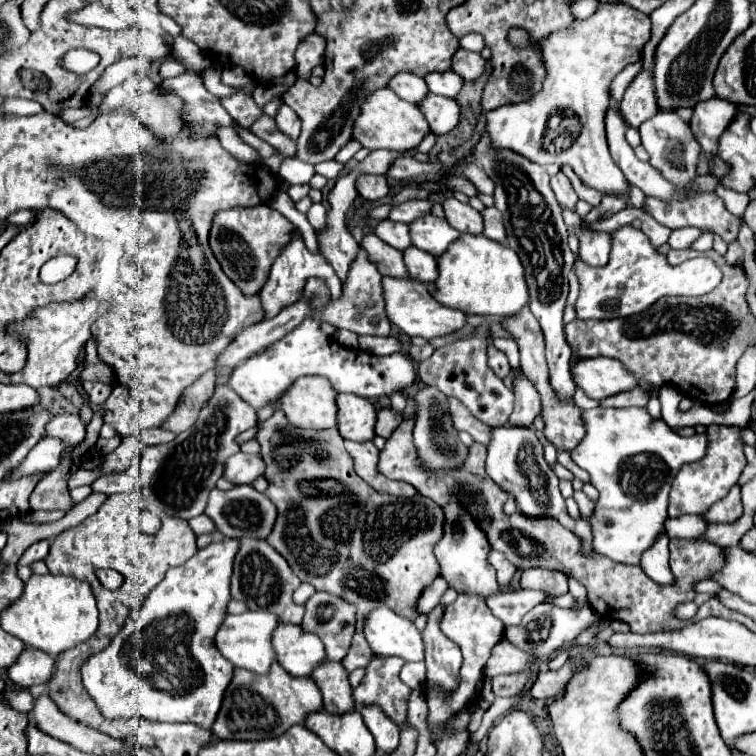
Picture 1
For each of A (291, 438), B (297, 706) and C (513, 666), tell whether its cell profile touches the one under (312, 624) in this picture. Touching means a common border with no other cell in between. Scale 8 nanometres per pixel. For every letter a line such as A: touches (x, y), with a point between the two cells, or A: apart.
A: touches (355, 616)
B: apart
C: apart

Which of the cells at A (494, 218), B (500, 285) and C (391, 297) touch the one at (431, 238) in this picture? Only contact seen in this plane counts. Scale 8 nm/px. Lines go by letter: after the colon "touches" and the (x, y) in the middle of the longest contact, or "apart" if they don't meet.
A: apart
B: touches (448, 246)
C: apart

